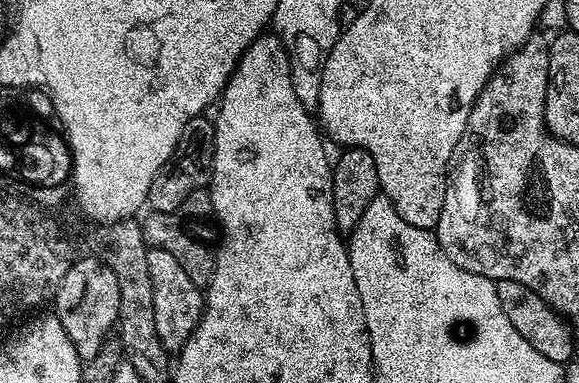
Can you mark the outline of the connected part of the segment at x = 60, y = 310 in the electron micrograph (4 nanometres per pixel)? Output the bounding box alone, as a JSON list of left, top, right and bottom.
[54,255,120,362]

